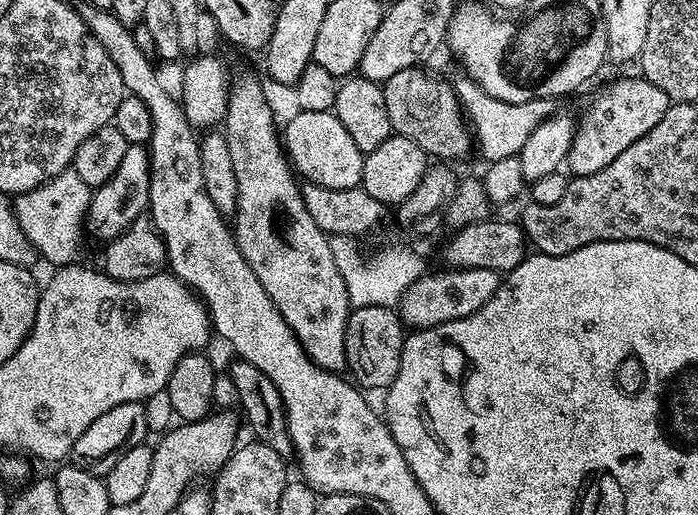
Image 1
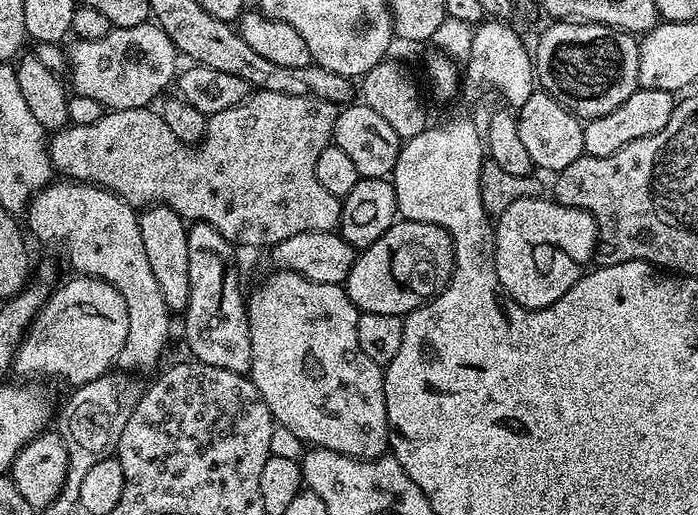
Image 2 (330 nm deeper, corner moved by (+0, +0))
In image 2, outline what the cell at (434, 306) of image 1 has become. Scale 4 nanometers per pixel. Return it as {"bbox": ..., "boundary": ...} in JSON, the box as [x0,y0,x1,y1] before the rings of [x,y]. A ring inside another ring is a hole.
{"bbox":[494,196,596,308],"boundary":[[[535,196],[514,202],[514,206],[508,207],[494,224],[494,266],[498,270],[498,282],[504,295],[523,308],[545,308],[558,302],[558,298],[562,298],[562,294],[566,294],[566,290],[570,290],[570,286],[574,286],[574,282],[578,282],[584,275],[596,254],[596,223],[592,221],[591,214],[557,204],[552,198],[544,199]]]}

